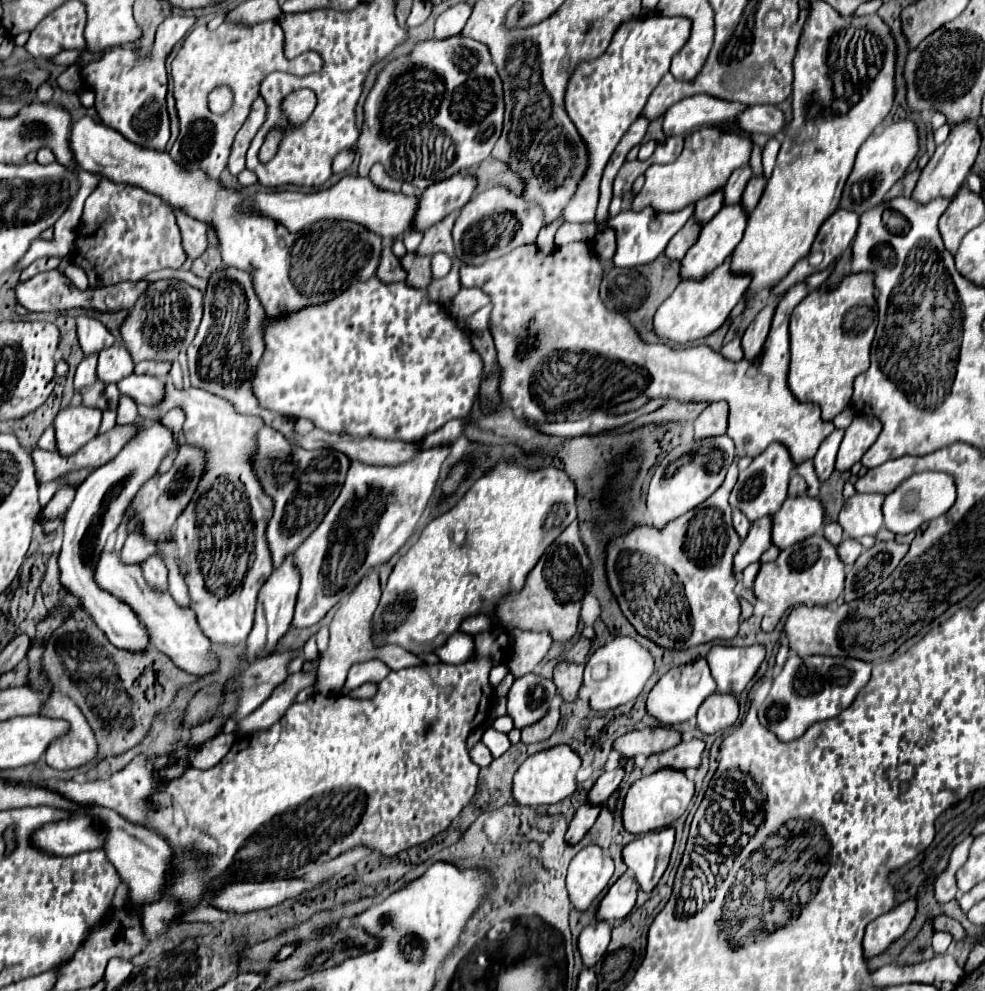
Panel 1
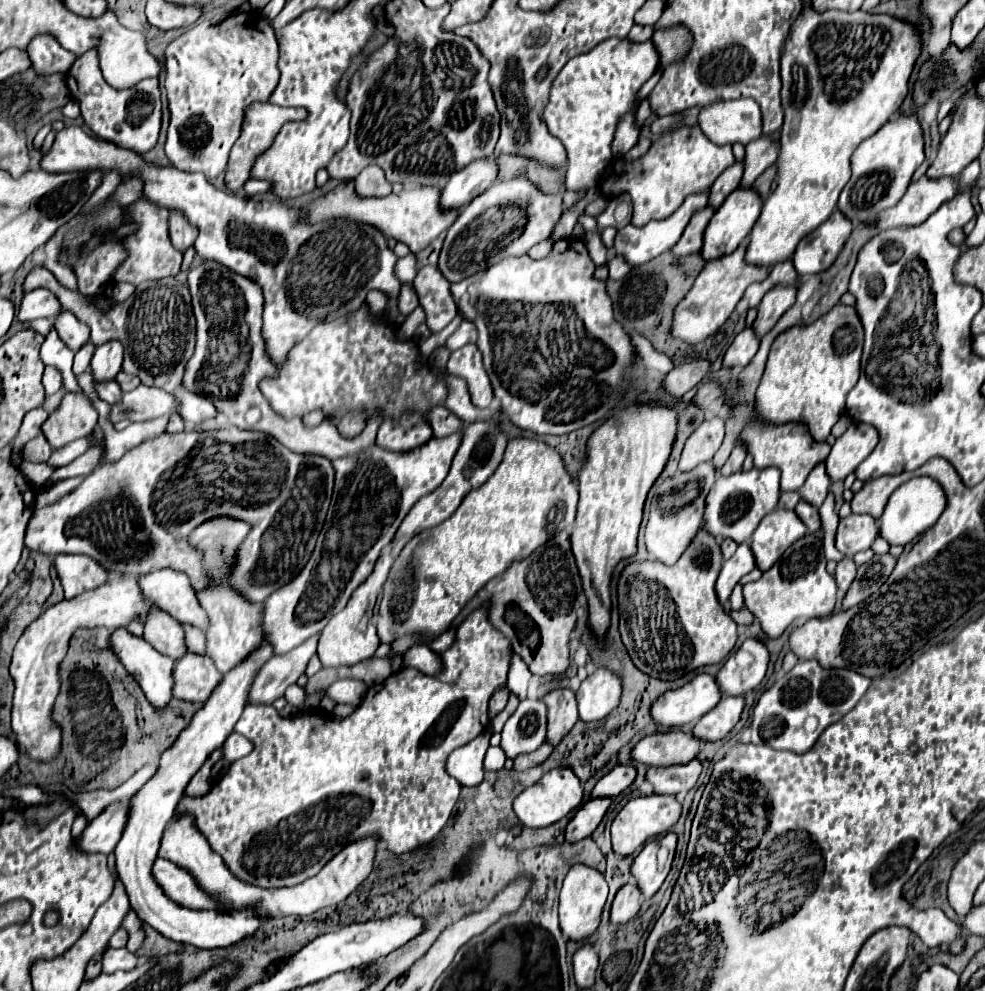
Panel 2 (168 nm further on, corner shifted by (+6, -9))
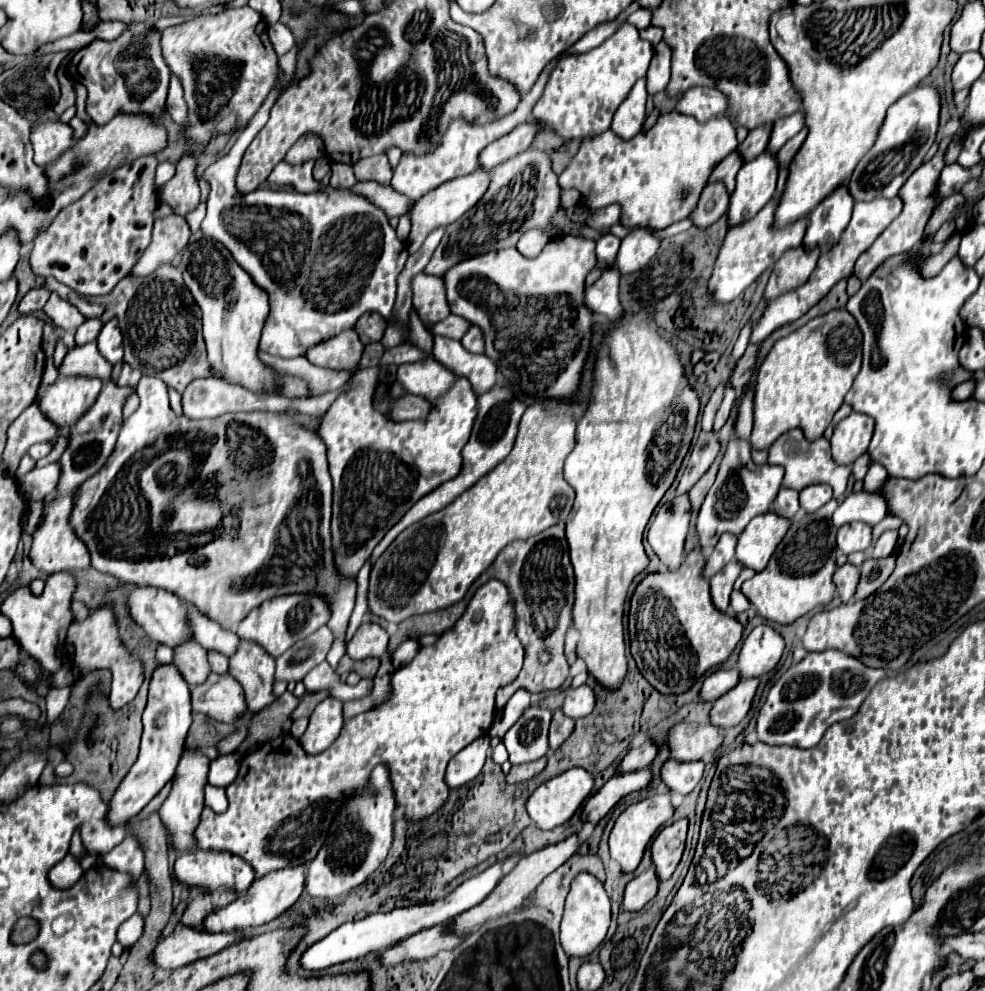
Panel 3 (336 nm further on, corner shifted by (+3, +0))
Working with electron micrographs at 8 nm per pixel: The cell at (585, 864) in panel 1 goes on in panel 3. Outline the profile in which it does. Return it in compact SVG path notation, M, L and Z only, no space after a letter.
M580 871L570 885L566 905L564 905L564 917L560 927L560 943L566 951L566 955L590 955L606 937L610 925L610 901L606 895L604 885L588 871Z

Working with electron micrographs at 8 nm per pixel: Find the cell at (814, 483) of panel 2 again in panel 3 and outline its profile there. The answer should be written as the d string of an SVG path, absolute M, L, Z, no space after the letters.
M808 485L800 491L800 505L808 511L814 513L818 511L824 503L832 499L832 491L826 485Z

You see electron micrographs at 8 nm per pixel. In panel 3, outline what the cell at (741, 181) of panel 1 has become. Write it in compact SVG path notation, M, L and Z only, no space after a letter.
M794 113L794 115L786 117L786 119L778 119L778 123L774 123L774 127L772 127L772 133L770 133L770 141L768 141L766 151L772 153L772 155L776 155L780 151L780 147L788 139L792 139L802 127L804 127L802 113Z

